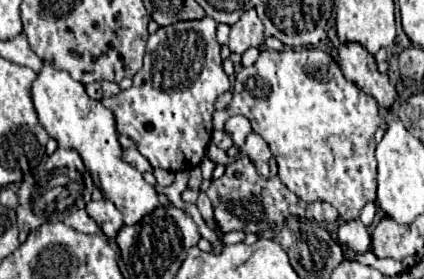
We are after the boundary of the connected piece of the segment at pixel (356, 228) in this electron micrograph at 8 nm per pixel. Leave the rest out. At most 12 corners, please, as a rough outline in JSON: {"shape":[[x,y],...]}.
{"shape":[[344,221],[338,241],[350,253],[372,251],[362,221]]}

